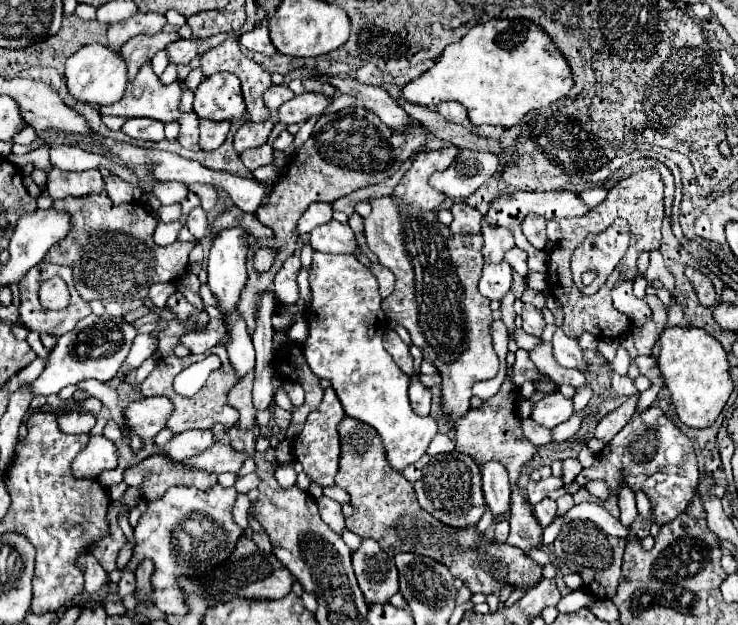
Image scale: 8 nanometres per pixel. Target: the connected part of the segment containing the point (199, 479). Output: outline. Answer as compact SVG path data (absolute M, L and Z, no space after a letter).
M151 456L145 462L127 468L123 480L127 486L141 488L145 502L153 502L163 498L171 486L193 486L199 490L209 490L213 484L217 484L217 474L207 474L203 470L181 470L165 458Z

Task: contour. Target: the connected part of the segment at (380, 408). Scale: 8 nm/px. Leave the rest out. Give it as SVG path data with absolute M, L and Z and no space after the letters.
M313 252L313 264L309 270L309 284L311 284L311 308L307 310L309 318L309 338L305 340L305 358L311 366L313 374L321 378L329 378L347 416L357 418L369 426L373 426L385 446L387 464L401 472L409 464L417 462L431 438L437 434L437 420L435 418L423 418L417 416L407 400L407 388L409 388L409 376L399 370L399 366L393 362L393 358L383 348L383 332L385 332L385 316L381 310L381 296L377 288L377 278L369 272L365 264L361 264L355 256L347 254L323 254Z

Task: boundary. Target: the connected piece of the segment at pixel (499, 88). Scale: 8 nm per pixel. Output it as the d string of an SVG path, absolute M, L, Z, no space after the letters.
M489 20L473 26L459 42L449 44L433 68L403 86L401 96L419 106L437 108L441 102L459 102L467 108L473 126L491 124L509 128L523 114L549 106L573 86L571 70L549 36L529 20Z

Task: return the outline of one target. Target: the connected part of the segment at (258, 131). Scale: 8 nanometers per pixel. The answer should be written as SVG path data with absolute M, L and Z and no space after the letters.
M267 120L265 124L243 124L237 132L235 132L235 152L243 154L245 150L253 150L257 146L263 146L271 134L273 122Z

